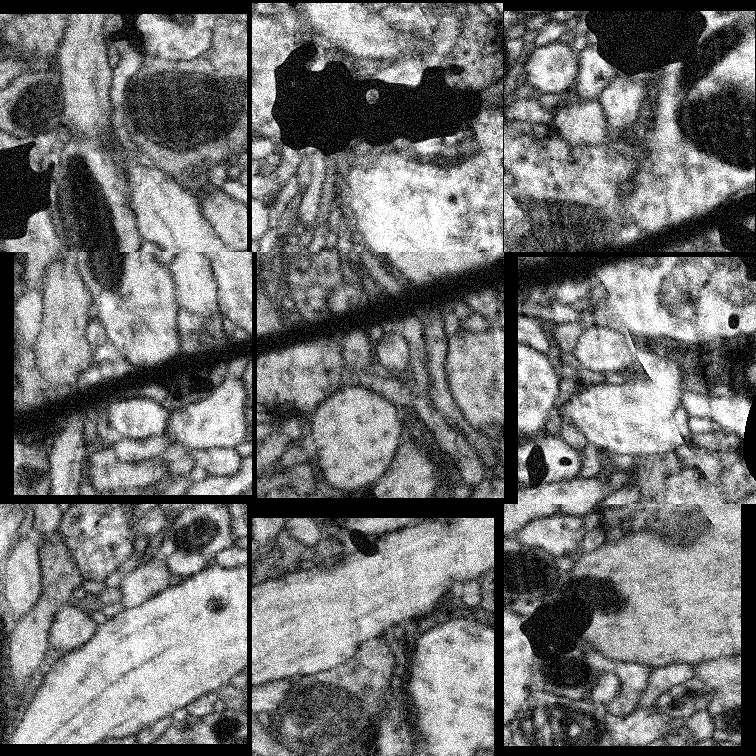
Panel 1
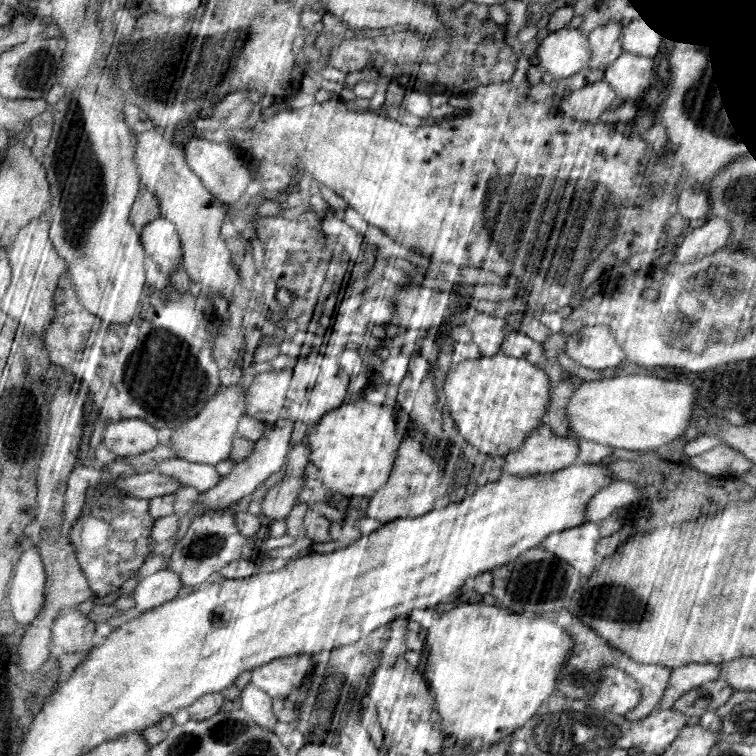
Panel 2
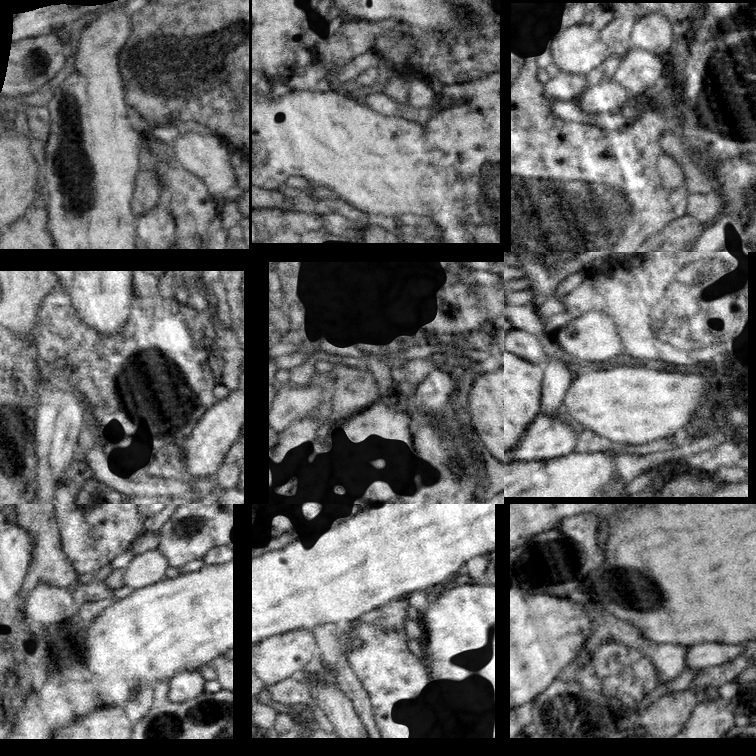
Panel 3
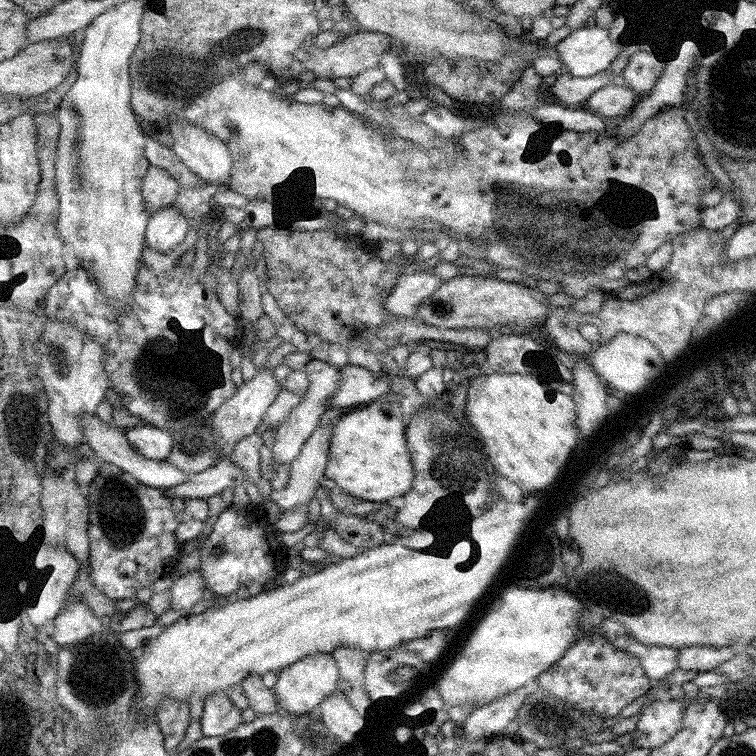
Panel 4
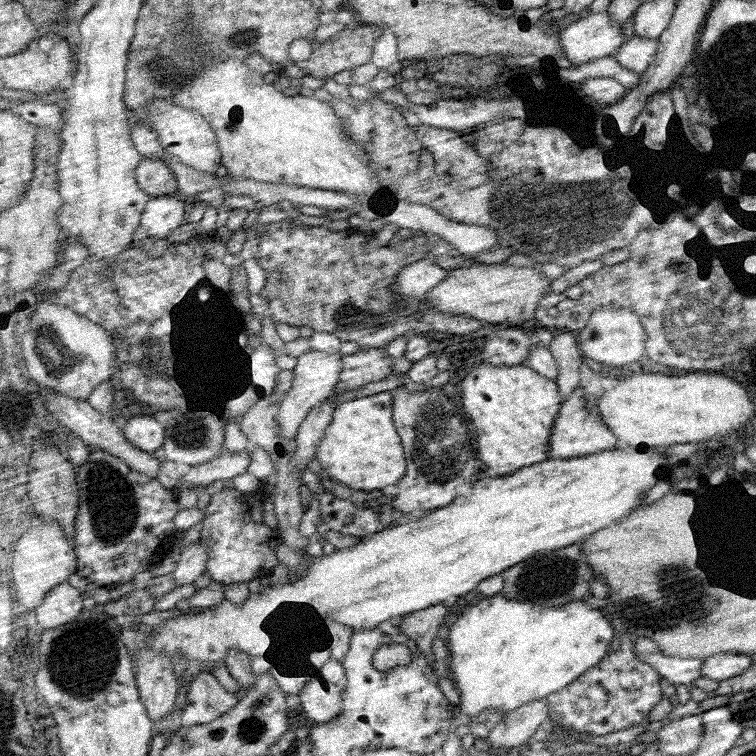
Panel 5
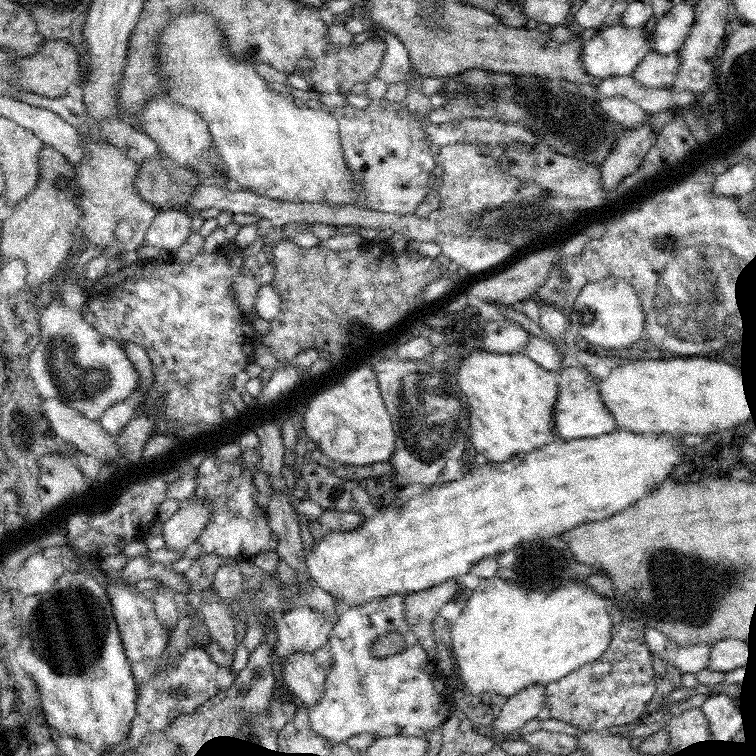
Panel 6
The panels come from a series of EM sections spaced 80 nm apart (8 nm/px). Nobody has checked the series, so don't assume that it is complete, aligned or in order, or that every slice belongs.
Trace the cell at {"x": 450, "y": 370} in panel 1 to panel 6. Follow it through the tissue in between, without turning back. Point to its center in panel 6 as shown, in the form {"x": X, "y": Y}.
{"x": 510, "y": 398}

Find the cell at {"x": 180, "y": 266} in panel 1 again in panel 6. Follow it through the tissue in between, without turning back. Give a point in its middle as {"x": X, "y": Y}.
{"x": 171, "y": 229}

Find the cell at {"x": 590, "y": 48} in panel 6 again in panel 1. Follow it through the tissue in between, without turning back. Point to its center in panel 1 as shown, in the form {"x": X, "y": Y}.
{"x": 554, "y": 68}

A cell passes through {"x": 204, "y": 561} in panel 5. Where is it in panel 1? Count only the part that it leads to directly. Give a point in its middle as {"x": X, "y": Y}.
{"x": 148, "y": 580}

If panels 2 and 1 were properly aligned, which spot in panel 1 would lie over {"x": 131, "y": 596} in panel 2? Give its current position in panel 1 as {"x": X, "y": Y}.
{"x": 128, "y": 583}

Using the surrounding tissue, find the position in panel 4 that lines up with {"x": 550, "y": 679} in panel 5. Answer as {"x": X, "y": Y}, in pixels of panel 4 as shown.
{"x": 532, "y": 661}

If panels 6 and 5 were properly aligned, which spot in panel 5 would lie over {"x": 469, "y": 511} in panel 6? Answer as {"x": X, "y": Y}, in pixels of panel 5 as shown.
{"x": 479, "y": 529}

